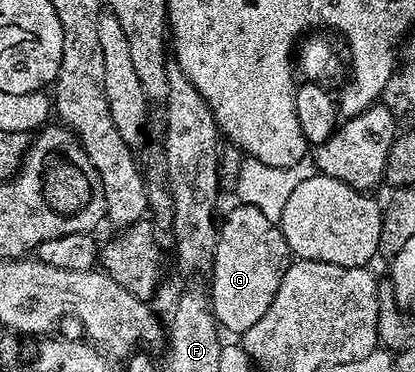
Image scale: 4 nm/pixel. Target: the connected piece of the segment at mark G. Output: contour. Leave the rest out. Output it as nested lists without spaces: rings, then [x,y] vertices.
[[[239,202],[237,206],[227,213],[226,220],[223,223],[221,220],[217,228],[214,277],[208,286],[208,294],[219,328],[223,332],[241,333],[252,329],[252,325],[268,313],[268,305],[272,305],[276,289],[280,289],[280,281],[292,262],[292,256],[279,224],[268,221],[256,205]]]

